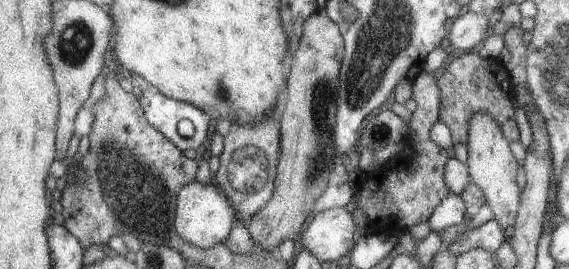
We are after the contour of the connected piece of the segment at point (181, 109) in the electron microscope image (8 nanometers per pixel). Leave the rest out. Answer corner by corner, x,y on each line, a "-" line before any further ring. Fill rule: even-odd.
138,76
138,78
140,87
144,92
141,96
141,103
145,108
148,120
157,129
160,129
160,132
166,138
174,141
178,148
182,150
190,150
190,148
196,150
196,148
200,148
206,142
206,138
208,138
210,124
214,124
211,116
193,104
162,94
142,76
-
184,118
190,120
195,128
194,134
189,139
178,132
178,124

